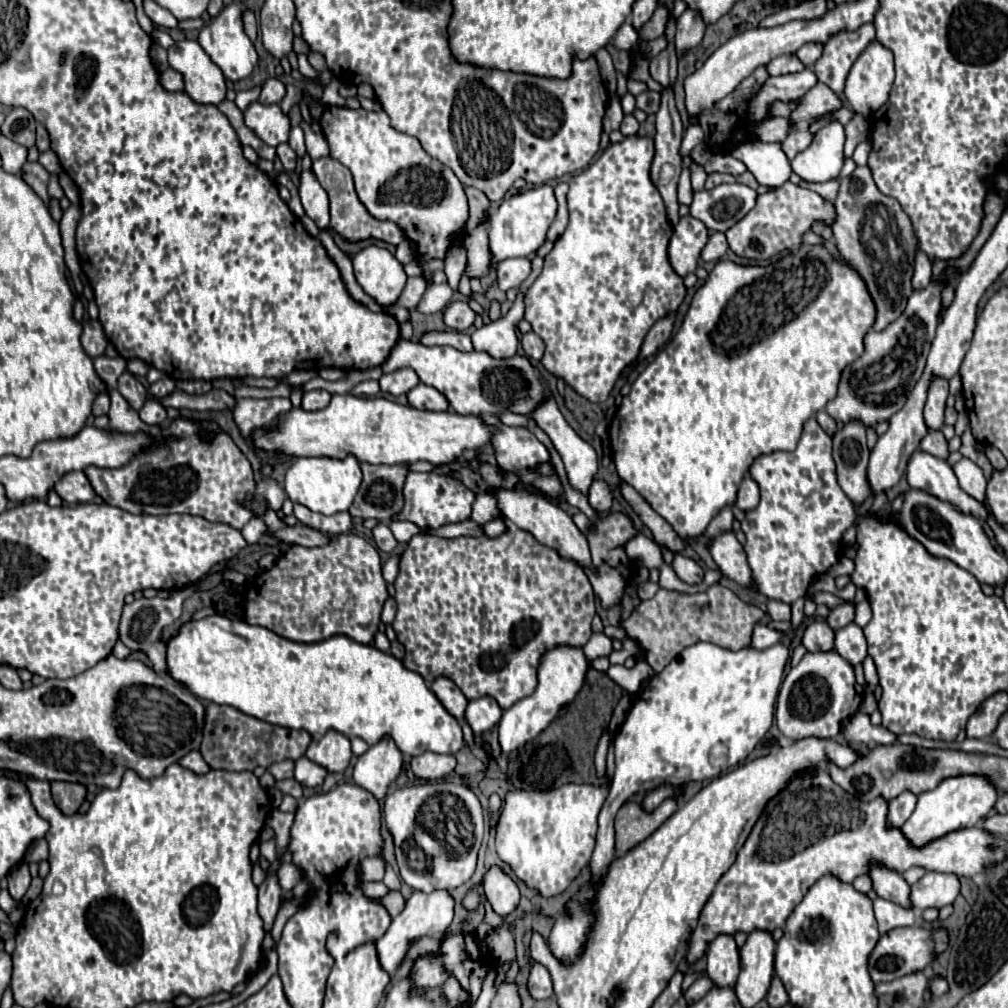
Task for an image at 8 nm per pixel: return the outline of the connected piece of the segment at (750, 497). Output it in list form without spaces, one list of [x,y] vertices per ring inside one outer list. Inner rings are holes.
[[[746,474],[744,480],[742,480],[742,484],[740,484],[740,488],[738,488],[738,496],[736,496],[734,506],[740,508],[740,510],[744,510],[744,512],[748,512],[748,510],[752,510],[758,504],[758,500],[760,500],[758,484]]]

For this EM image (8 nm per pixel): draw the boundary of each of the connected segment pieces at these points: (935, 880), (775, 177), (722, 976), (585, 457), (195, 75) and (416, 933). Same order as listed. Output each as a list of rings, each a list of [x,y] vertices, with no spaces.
[[[926,872],[918,882],[912,884],[910,900],[916,910],[942,908],[954,904],[960,894],[960,880],[956,874],[944,872]]]
[[[750,140],[736,146],[734,156],[746,164],[746,168],[754,174],[754,178],[762,186],[770,188],[782,186],[792,174],[790,160],[786,158],[780,142],[764,144]]]
[[[718,934],[708,946],[708,964],[706,974],[714,980],[716,986],[734,986],[740,972],[740,956],[734,936]]]
[[[550,392],[546,394],[546,402],[542,402],[542,406],[538,406],[538,410],[534,410],[532,420],[548,434],[548,438],[550,438],[552,444],[556,446],[558,454],[562,456],[562,462],[564,462],[564,468],[566,468],[566,474],[568,474],[568,480],[570,480],[572,488],[576,488],[576,490],[580,490],[580,492],[586,494],[588,488],[590,488],[590,484],[592,484],[592,480],[594,480],[594,474],[596,474],[596,470],[598,470],[598,460],[596,460],[594,448],[592,448],[588,442],[584,442],[584,440],[568,426],[568,422],[564,420],[564,416],[562,416],[562,412],[558,410],[558,406],[556,406],[556,402],[554,402],[554,396],[552,396]]]
[[[182,40],[168,48],[168,64],[184,76],[186,94],[198,104],[220,104],[226,98],[222,70],[210,62],[196,40]]]
[[[414,890],[410,894],[410,898],[406,900],[404,910],[392,918],[386,934],[376,942],[382,968],[392,976],[396,972],[404,952],[408,950],[410,942],[420,936],[438,936],[438,934],[446,932],[448,926],[452,924],[452,916],[454,916],[454,898],[452,898],[450,890],[432,890],[430,894],[422,894],[420,890]]]

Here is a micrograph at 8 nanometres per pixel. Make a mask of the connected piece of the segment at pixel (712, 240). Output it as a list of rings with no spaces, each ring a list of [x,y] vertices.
[[[714,232],[710,238],[708,238],[708,244],[704,246],[702,250],[702,260],[704,262],[716,262],[724,256],[724,252],[728,250],[728,242],[726,242],[726,236],[722,232]]]

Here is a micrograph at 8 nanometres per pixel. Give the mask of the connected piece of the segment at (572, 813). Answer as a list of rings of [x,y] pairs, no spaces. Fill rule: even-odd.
[[[566,784],[550,792],[510,790],[496,824],[496,852],[518,878],[544,896],[564,892],[588,864],[594,850],[596,818],[608,794],[606,786]]]

